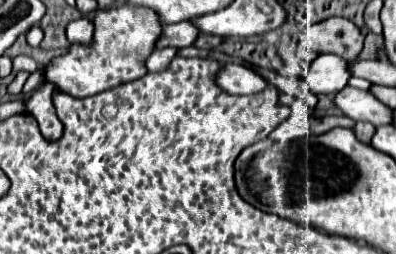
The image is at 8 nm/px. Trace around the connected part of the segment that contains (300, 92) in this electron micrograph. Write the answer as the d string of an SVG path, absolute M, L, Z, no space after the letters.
M278 75L276 81L274 81L274 85L276 85L280 91L284 91L284 93L288 93L288 95L292 95L292 97L304 99L304 103L306 103L310 109L314 109L316 103L318 103L316 95L310 93L308 85L306 85L302 79L290 79L290 77L280 77L280 75Z

